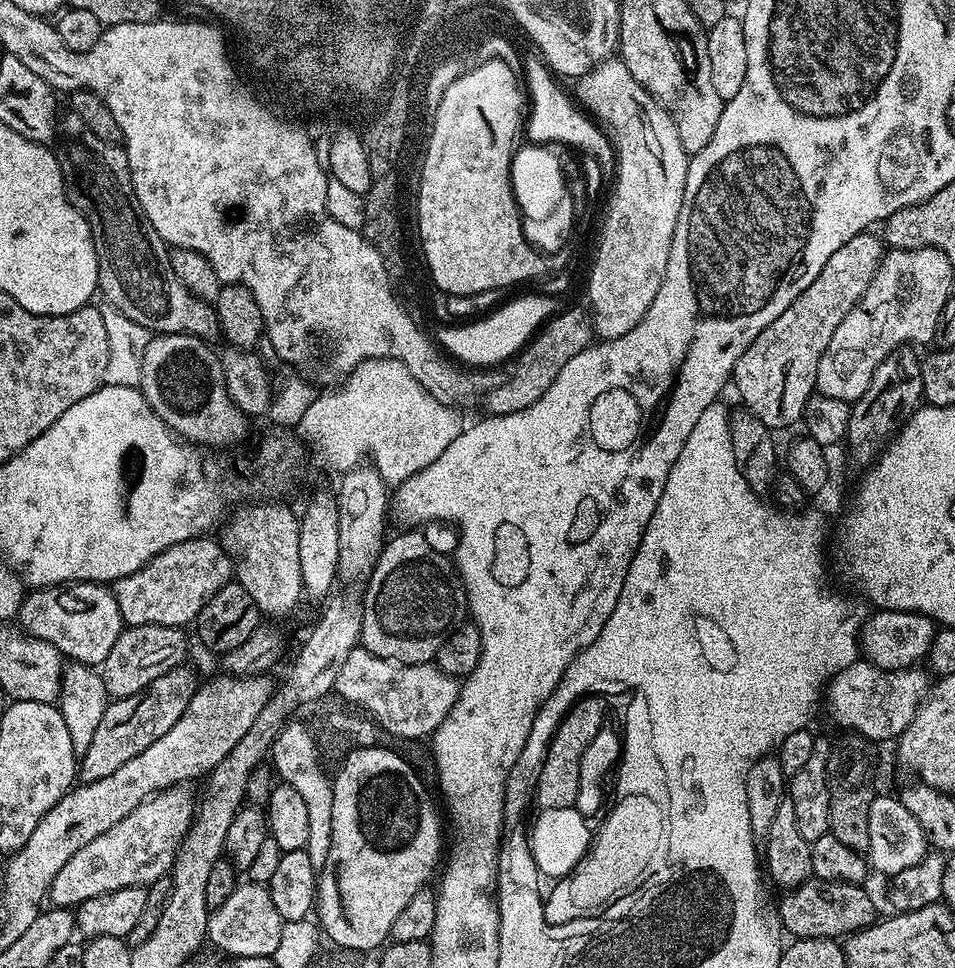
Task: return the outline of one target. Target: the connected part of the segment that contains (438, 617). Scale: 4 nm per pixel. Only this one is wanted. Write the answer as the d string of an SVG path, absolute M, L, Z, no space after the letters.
M404 530L401 536L396 536L387 541L377 557L375 565L367 577L366 585L368 589L362 592L362 603L364 605L364 617L362 618L362 630L360 631L360 644L370 653L383 660L397 660L403 664L427 664L435 661L438 650L442 642L448 637L449 631L453 626L461 623L468 616L468 596L464 592L464 583L460 581L460 574L456 570L456 565L451 559L448 560L440 552L432 549L432 544L423 536L420 530Z

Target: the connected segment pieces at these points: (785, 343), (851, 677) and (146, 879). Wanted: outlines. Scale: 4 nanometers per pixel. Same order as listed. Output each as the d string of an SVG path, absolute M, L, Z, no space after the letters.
M865 230L846 246L830 254L830 262L822 266L822 274L750 342L750 346L738 358L731 379L736 380L736 392L747 411L753 412L766 427L779 430L788 428L803 417L808 400L816 392L818 362L834 338L834 330L842 318L854 310L854 306L866 294L878 266L884 260L886 245L875 231Z
M857 662L831 677L826 688L828 708L833 718L848 728L844 730L851 730L873 742L895 741L906 726L914 722L917 710L929 694L930 679L927 675L929 673L920 666L891 672L867 662Z
M177 786L168 788L165 792L158 792L155 796L144 800L137 808L130 810L118 826L110 826L106 834L98 834L94 842L82 846L58 874L54 874L52 884L48 888L47 899L55 907L75 909L86 898L98 898L98 894L110 894L110 890L122 890L126 886L152 886L155 880L160 880L172 871L172 860L176 857L176 851L184 840L184 835L192 826L194 815L194 796L192 800L191 787Z

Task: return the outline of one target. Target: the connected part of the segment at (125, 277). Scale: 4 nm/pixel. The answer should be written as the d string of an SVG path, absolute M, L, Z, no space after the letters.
M68 110L58 120L58 143L54 148L56 160L62 170L62 182L64 193L68 200L86 218L90 226L92 241L96 247L98 258L98 292L107 303L113 304L130 322L138 322L138 326L148 329L153 334L178 334L185 332L187 336L201 338L214 338L220 336L220 319L216 316L215 307L209 301L199 300L197 296L191 296L178 282L174 270L170 266L170 248L164 239L150 226L150 222L144 216L140 208L138 198L134 194L134 186L130 178L130 166L128 156L123 147L102 142L102 138L86 127L86 122L78 118Z

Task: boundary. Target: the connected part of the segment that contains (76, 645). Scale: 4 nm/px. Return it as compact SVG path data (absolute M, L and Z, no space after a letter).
M91 582L57 584L54 588L29 591L20 605L19 620L19 627L31 639L50 642L69 661L89 666L103 665L106 654L118 642L118 634L126 627L115 591Z

